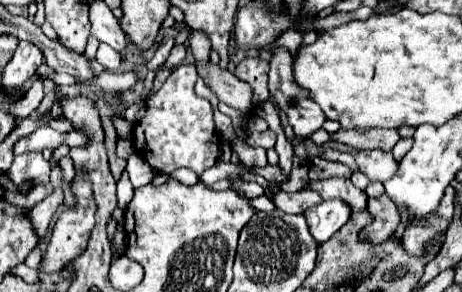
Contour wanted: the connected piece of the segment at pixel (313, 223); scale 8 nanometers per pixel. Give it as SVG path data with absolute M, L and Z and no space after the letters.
M330 199L322 201L316 207L310 207L304 217L308 221L310 233L318 243L328 241L352 215L352 209L348 207L346 201L340 199Z

